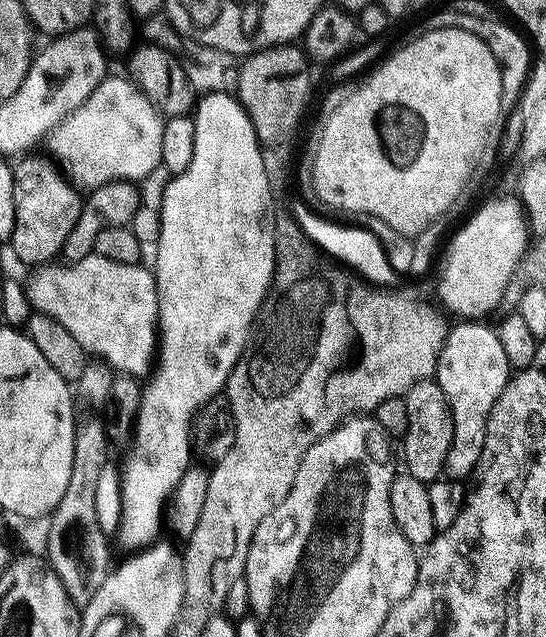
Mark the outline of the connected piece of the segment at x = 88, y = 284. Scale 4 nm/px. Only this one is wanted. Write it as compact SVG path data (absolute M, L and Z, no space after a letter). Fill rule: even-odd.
M94 253L76 263L55 266L36 270L39 272L31 279L30 306L57 317L88 356L104 359L124 375L146 376L153 367L150 335L157 331L157 311L154 306L139 307L139 303L149 302L151 295L134 291L134 287L154 288L154 274L139 263L121 264Z

